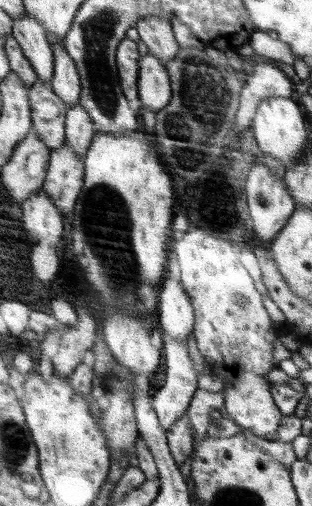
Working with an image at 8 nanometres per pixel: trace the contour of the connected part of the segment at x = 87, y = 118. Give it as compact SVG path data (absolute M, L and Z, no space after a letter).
M83 103L68 110L67 134L67 144L70 144L70 149L78 152L81 157L87 158L97 132L95 119Z

